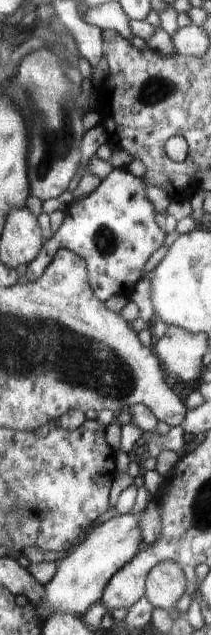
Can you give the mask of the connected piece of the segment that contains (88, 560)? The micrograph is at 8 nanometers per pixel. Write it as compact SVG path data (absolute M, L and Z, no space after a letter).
M155 470L143 471L144 485L148 491L149 501L146 507L138 513L127 513L114 516L102 524L98 524L86 533L83 541L70 547L69 555L57 561L57 573L53 579L44 585L45 595L38 608L45 619L55 613L71 613L80 616L87 613L93 603L101 602L103 592L111 577L124 565L127 565L137 553L139 545L144 541L141 535L140 517L147 510L151 499L163 487L164 477Z

